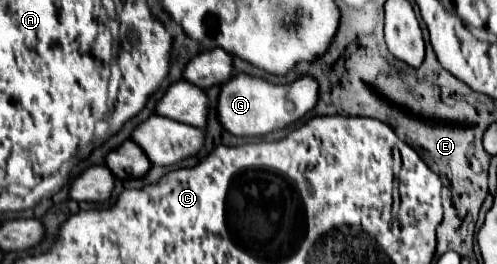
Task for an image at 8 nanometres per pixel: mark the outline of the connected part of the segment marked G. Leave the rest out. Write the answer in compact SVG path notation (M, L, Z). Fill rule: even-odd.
M237 74L221 86L217 100L217 120L233 136L265 136L273 130L297 122L317 102L317 82L309 76L299 78L291 86L273 86L267 80L249 74Z

